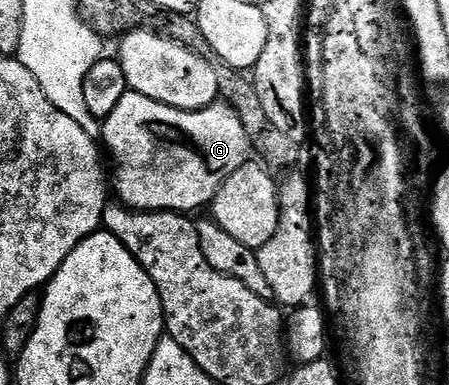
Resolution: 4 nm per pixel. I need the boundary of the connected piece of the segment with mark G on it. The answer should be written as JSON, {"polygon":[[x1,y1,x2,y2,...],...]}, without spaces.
{"polygon":[[128,90,117,101,117,109,102,120,103,138,111,155,115,158,113,191,119,194,118,202,133,211,177,211,195,213,198,207,206,208,225,180,237,173,253,155,249,137,241,123,241,117,229,103,216,101,200,111,182,111,164,103,153,101,141,93]]}

